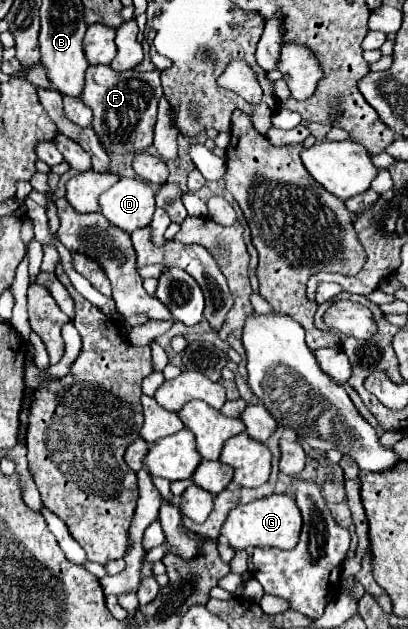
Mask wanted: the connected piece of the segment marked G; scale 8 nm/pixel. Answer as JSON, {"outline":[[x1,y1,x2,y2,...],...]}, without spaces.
{"outline":[[270,495,246,505,236,505,228,519,224,521,220,535,224,535,230,543,232,549,248,549,248,547,258,547,258,545,268,545,276,549,292,549,298,543,302,527,302,517,300,509,296,507,294,499,288,495]]}

